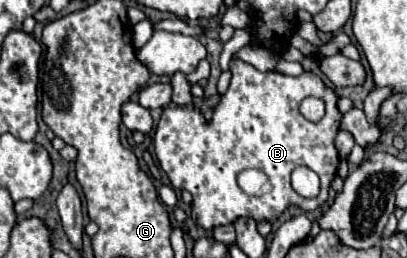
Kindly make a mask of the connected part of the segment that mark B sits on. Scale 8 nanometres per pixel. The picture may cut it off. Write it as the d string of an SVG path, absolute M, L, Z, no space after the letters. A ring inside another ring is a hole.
M233 58L231 84L229 84L229 90L221 96L219 104L213 108L213 118L207 122L201 110L197 108L175 106L175 108L163 110L157 132L155 132L155 154L161 168L169 176L171 186L175 190L191 192L193 196L191 218L195 220L197 226L211 230L217 226L233 224L241 216L253 218L255 222L263 222L263 220L275 222L285 212L287 206L295 204L301 210L311 212L311 210L321 208L327 202L329 186L339 166L339 154L333 144L339 132L339 124L341 124L341 112L337 108L337 94L331 88L327 88L319 76L311 72L305 72L301 76L285 76L275 70L259 72L251 64L239 58ZM307 96L315 96L325 102L327 112L317 124L307 122L299 112L299 104ZM295 166L307 166L321 178L319 196L303 198L291 188L291 172Z

